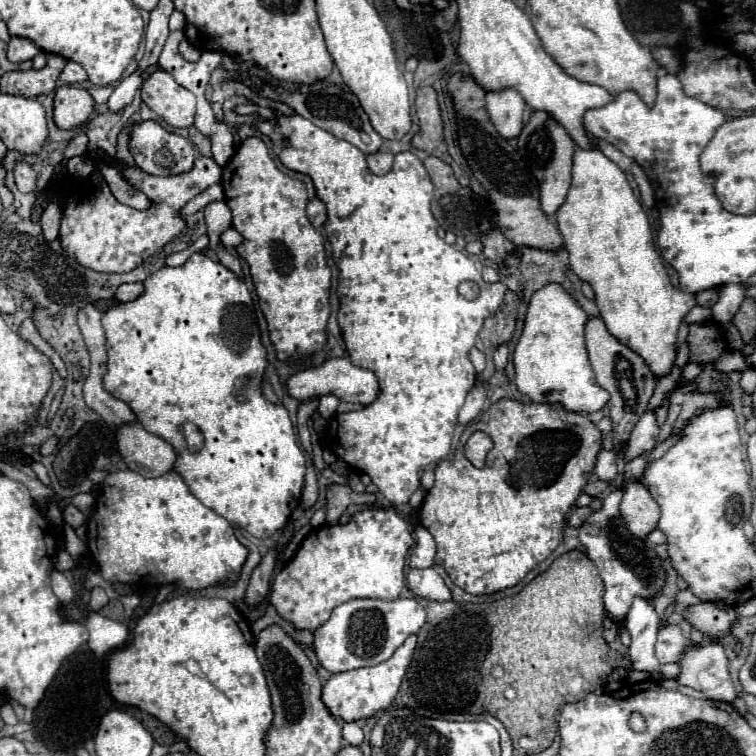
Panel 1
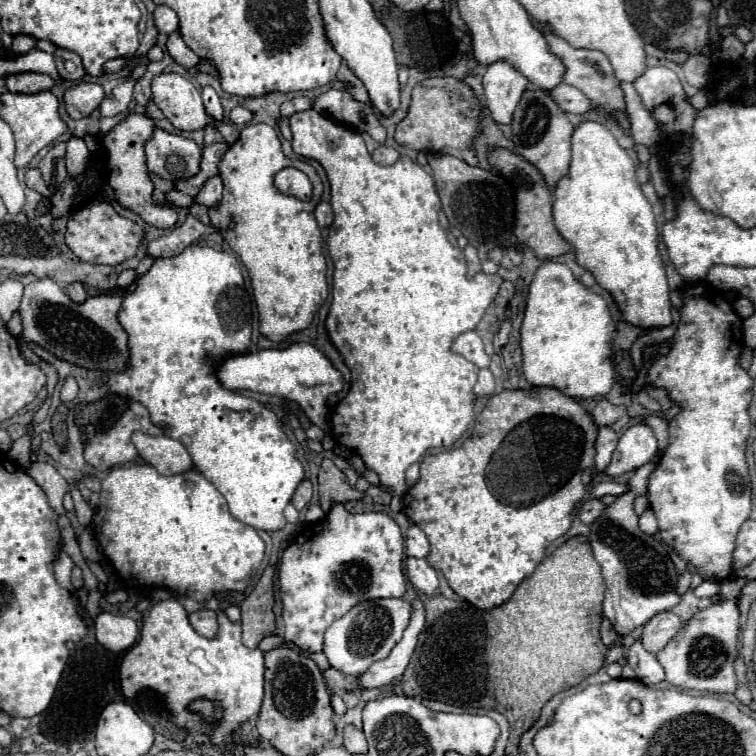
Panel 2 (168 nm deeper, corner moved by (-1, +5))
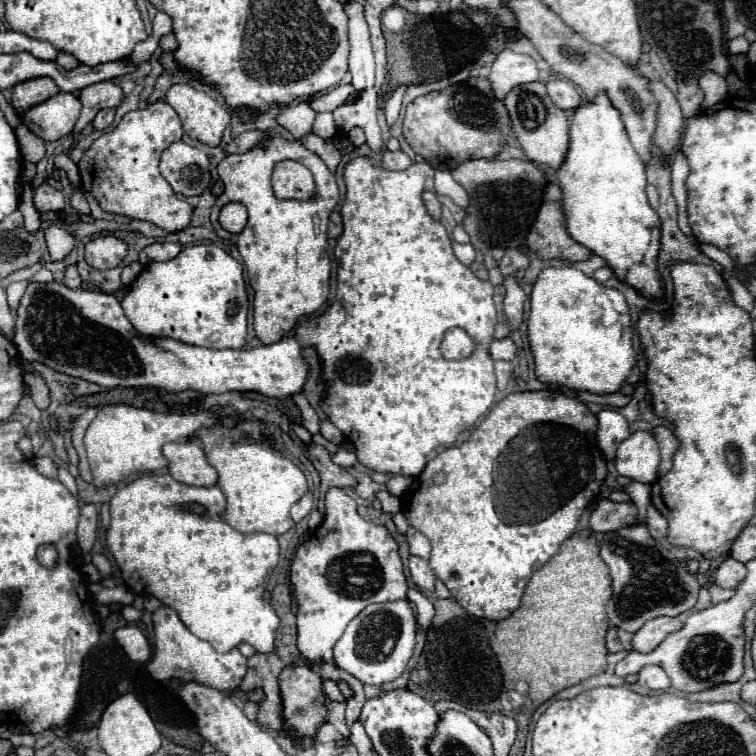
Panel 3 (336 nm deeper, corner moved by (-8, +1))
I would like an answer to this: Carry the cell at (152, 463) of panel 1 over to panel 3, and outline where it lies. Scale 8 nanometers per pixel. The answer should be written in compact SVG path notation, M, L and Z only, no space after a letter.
M197 441L165 443L163 457L169 461L169 473L185 485L215 485L217 471L207 463L205 453Z

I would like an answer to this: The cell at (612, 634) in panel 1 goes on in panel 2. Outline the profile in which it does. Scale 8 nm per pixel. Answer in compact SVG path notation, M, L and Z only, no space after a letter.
M604 619L604 621L602 621L600 635L602 635L602 641L604 641L604 645L606 645L606 647L610 647L610 645L618 639L618 633L612 629L612 625L610 625L610 621L608 621L608 619Z

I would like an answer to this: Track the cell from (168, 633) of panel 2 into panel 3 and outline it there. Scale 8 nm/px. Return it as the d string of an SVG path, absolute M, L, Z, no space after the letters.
M159 607L153 613L153 637L155 637L155 651L153 657L147 661L145 669L147 673L163 683L169 683L171 677L183 677L183 681L199 681L199 685L211 685L213 689L219 689L223 693L233 693L241 697L243 701L261 703L263 701L263 689L253 689L251 693L245 693L239 689L245 673L247 673L247 657L239 653L239 649L231 649L227 653L217 653L209 643L195 637L179 619L175 609L171 607Z

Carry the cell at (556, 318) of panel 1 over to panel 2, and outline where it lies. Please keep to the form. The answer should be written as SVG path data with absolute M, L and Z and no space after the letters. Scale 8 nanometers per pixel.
M544 261L538 267L530 283L530 291L526 299L526 313L524 313L524 321L520 327L522 372L528 379L528 383L536 387L550 385L550 387L560 389L564 395L578 397L578 399L588 399L596 395L604 397L614 385L614 365L612 365L614 343L612 341L616 339L616 333L618 333L618 327L616 327L616 321L612 321L608 303L598 293L582 285L572 275L568 265L556 263L556 261Z

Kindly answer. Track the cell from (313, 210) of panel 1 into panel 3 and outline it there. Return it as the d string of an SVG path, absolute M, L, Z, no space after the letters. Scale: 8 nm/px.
M333 211L331 217L329 217L329 229L327 229L327 235L333 237L333 239L337 239L337 237L341 235L341 231L343 231L341 215L339 215L339 211Z

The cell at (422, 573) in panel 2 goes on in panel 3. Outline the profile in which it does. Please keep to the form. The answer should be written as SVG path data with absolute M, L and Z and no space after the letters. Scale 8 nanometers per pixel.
M411 557L409 559L409 569L411 569L411 579L421 591L435 591L435 573L429 567L429 561L421 557Z

